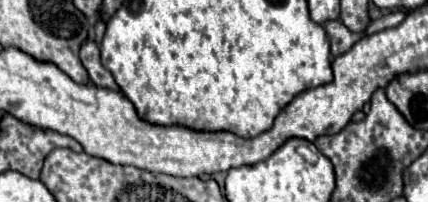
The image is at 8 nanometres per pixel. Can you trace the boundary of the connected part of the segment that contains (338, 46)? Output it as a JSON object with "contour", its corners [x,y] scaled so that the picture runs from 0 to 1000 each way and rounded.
{"contour":[[[762,104],[752,134],[757,134],[762,163],[766,163],[766,193],[771,193],[776,272],[780,272],[780,282],[808,262],[808,252],[841,193],[841,173],[813,153],[799,104]]]}

